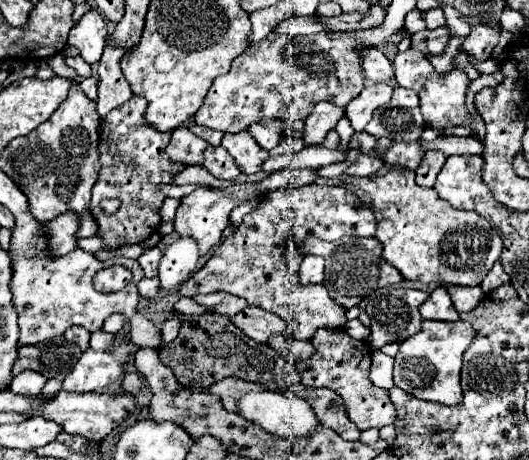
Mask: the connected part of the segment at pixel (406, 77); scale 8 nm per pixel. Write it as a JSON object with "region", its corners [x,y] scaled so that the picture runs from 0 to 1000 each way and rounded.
{"region":[[[773,104],[769,113],[754,113],[743,130],[743,148],[750,161],[750,183],[762,191],[777,191],[792,204],[796,213],[796,243],[803,265],[819,278],[837,287],[841,296],[864,291],[864,296],[894,296],[894,300],[917,300],[917,270],[913,257],[905,248],[887,248],[879,235],[879,209],[883,209],[883,191],[887,191],[887,170],[879,157],[868,152],[849,152],[830,161],[807,122],[800,122],[800,113],[788,113],[781,104]]]}

